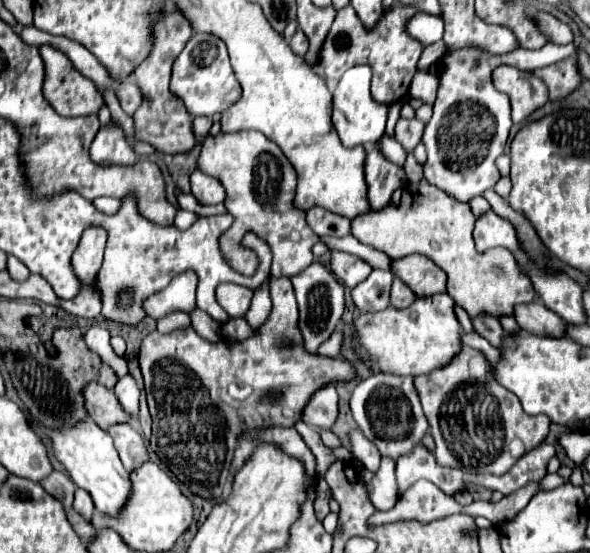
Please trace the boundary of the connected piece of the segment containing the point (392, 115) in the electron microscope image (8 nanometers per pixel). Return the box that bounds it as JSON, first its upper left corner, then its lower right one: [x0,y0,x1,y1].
[385,95,410,136]

